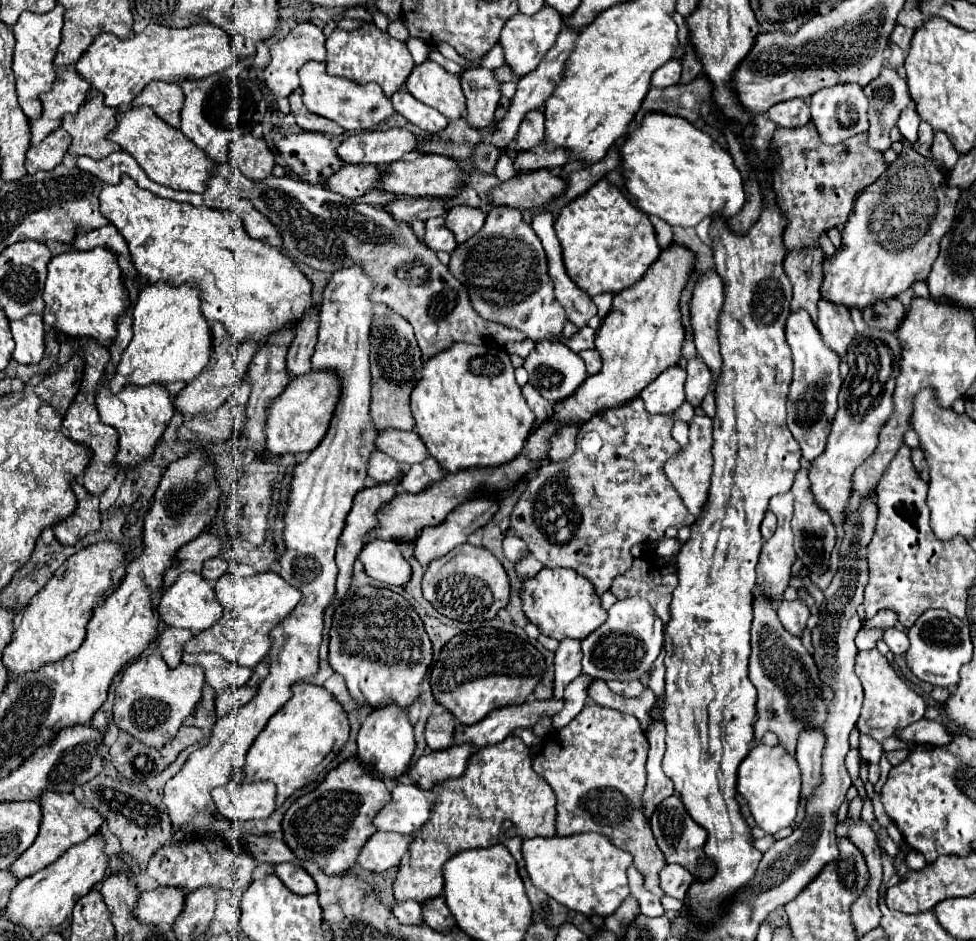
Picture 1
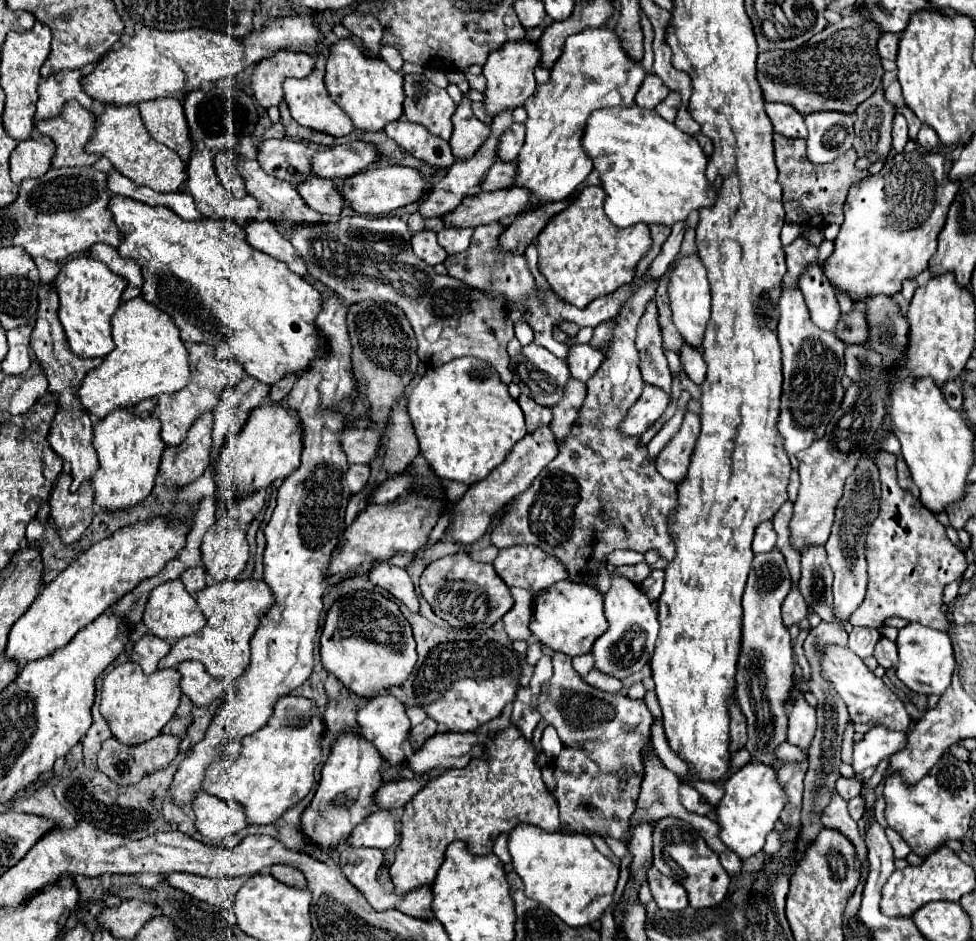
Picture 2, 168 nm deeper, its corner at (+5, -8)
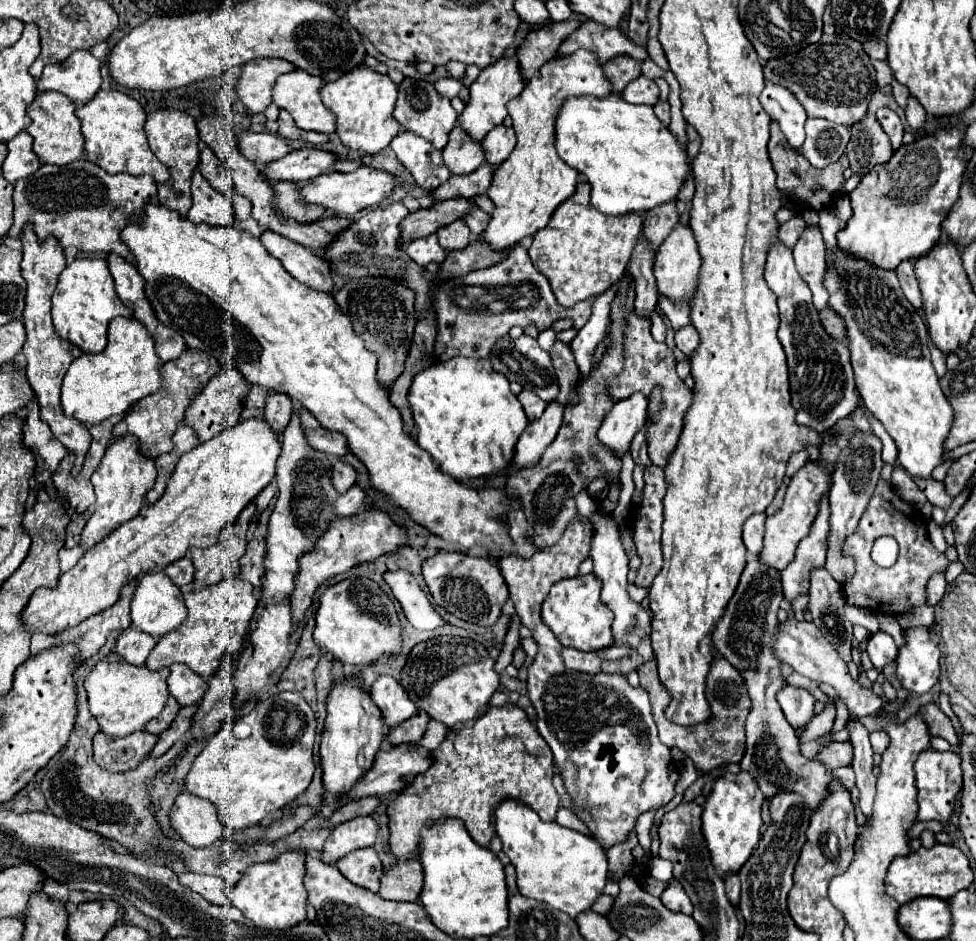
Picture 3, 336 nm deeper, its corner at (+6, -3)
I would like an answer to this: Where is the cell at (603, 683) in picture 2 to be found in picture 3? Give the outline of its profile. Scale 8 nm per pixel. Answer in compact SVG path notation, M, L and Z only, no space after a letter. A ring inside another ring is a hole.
M563 646L561 656L569 670L579 670L579 672L587 672L587 674L595 674L601 670L601 660L595 652L581 652L581 650Z

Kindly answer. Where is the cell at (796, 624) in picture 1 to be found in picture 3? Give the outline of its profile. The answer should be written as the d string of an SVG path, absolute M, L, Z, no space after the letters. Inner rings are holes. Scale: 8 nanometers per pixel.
M827 496L821 498L821 506L817 512L817 518L813 520L811 532L799 542L797 554L793 562L781 572L783 592L789 602L793 602L799 594L809 590L809 574L815 568L821 568L825 564L825 550L829 538L829 500Z

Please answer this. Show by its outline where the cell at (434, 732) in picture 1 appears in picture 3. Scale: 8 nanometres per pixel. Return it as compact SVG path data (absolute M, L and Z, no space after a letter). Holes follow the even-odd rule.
M417 710L413 714L413 718L409 718L407 722L401 722L401 726L395 726L393 730L387 732L387 740L397 746L397 744L413 744L417 742L429 722L429 714L425 714L425 710Z

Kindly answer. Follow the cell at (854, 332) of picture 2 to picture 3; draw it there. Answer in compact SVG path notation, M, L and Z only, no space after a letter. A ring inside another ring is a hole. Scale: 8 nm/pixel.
M829 308L819 312L819 320L821 320L821 326L825 328L825 332L829 332L829 336L833 336L835 340L843 340L845 338L843 320L839 320L833 312L829 312Z

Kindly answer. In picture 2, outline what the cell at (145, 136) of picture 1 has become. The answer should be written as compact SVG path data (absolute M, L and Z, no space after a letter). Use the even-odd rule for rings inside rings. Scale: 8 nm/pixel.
M120 105L120 107L104 107L104 113L98 115L96 131L86 145L88 153L98 153L102 157L108 157L112 165L126 177L130 177L138 187L150 187L158 193L178 193L184 183L188 181L186 175L186 161L178 159L174 151L170 151L166 145L150 139L150 133L146 131L140 113L136 111L136 105Z

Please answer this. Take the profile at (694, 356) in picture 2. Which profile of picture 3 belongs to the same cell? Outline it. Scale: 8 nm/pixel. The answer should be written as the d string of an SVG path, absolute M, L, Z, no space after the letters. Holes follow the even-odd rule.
M689 324L689 326L683 326L681 330L675 332L675 344L681 352L685 352L685 356L691 356L693 350L699 346L699 334L697 330Z

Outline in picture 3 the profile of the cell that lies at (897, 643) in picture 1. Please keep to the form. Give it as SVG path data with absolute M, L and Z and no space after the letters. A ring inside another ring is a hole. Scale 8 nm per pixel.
M875 632L869 636L867 642L867 654L877 670L881 670L885 664L893 662L897 658L897 646L893 638L885 632Z

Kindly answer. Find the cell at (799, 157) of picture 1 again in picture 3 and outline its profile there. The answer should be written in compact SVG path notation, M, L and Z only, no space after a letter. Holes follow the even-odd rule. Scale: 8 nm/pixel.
M771 120L771 138L769 138L769 158L773 164L773 170L777 174L777 188L787 192L789 196L797 198L799 202L805 202L809 208L813 210L823 210L823 208L831 208L833 200L839 196L839 188L845 184L843 178L843 170L849 166L847 156L843 154L837 162L829 164L827 168L819 170L815 166L811 166L797 150L789 148L785 142L785 136L781 134L779 126L775 120Z

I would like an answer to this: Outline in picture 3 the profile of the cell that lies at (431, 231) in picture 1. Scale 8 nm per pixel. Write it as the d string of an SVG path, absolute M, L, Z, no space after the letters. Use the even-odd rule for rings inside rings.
M431 234L431 236L425 236L425 238L419 238L411 244L407 244L407 256L413 258L413 262L417 262L419 266L427 266L431 262L437 262L441 264L447 256L447 252L439 246L437 242L437 234Z

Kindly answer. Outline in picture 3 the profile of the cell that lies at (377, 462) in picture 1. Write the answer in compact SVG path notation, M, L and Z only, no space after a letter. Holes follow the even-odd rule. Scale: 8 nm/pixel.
M337 462L331 470L331 478L333 478L333 486L339 494L345 494L353 484L355 484L355 478L357 478L357 472L353 470L353 466L345 464L345 462Z

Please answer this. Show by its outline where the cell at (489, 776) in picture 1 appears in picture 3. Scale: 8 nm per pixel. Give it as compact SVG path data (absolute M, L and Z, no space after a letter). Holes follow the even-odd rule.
M515 704L491 706L469 728L451 730L437 750L431 752L433 766L417 774L403 792L387 806L389 844L395 858L417 858L419 832L431 818L461 818L479 846L489 846L495 822L495 808L509 796L529 804L541 820L555 820L559 794L553 786L553 756L543 742L543 760L539 752L533 756L525 742L543 742L525 710Z

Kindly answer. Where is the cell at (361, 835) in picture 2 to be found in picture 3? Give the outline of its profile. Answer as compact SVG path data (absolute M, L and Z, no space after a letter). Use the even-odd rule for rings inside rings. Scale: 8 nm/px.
M357 816L349 822L343 822L341 826L335 826L327 836L321 860L325 864L335 864L339 858L353 850L369 848L375 844L375 834L377 824L371 816Z

